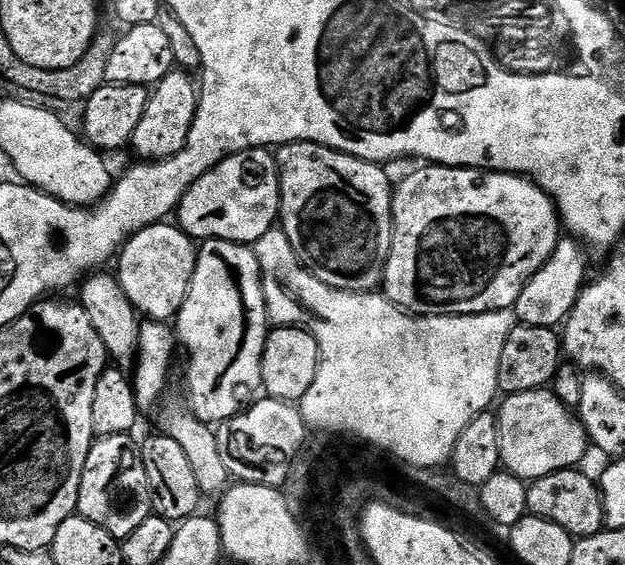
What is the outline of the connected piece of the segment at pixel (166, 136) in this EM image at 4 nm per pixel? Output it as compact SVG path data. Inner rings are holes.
M173 71L167 73L151 90L142 123L138 123L130 142L130 149L140 156L137 158L148 163L165 161L186 147L196 118L196 108L200 105L198 85L192 82L192 77L193 74L188 71Z

